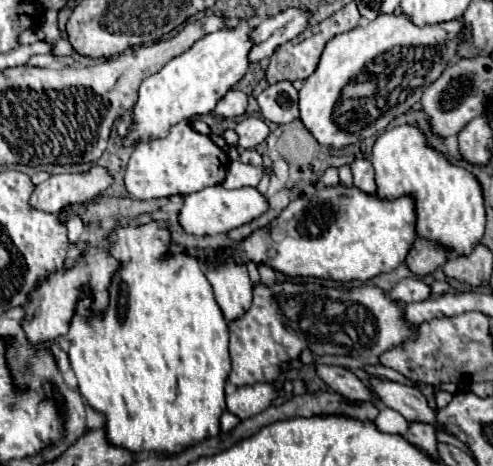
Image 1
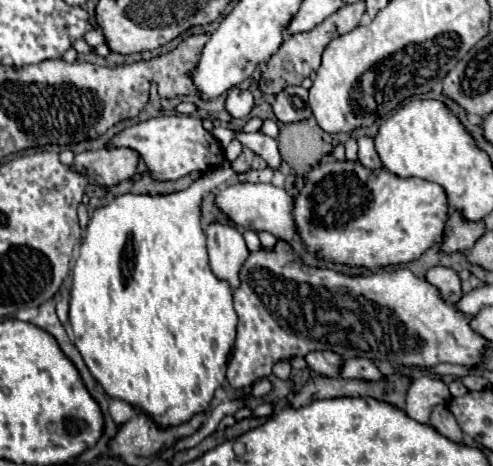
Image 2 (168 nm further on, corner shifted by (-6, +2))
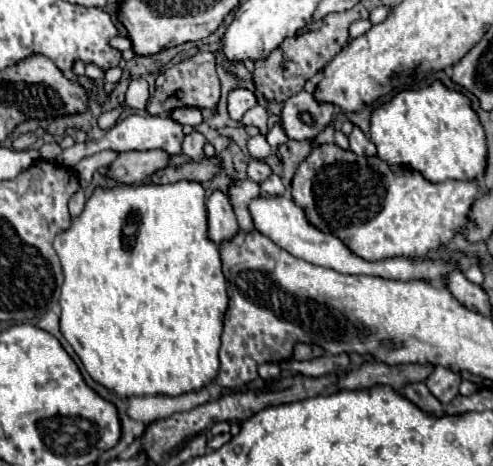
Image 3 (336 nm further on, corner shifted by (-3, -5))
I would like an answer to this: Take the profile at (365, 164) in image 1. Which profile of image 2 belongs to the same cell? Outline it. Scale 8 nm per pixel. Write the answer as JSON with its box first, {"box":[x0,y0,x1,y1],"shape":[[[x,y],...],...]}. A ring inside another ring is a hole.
{"box":[358,138,382,170],"shape":[[[358,138],[358,162],[370,170],[382,168],[380,156],[374,150],[374,140],[372,138]]]}

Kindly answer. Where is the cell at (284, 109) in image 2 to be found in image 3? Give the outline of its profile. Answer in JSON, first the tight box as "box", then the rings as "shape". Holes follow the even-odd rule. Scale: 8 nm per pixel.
{"box":[281,91,333,141],"shape":[[[301,91],[283,103],[281,125],[289,139],[309,141],[329,127],[333,111],[331,103],[319,103],[311,93]]]}

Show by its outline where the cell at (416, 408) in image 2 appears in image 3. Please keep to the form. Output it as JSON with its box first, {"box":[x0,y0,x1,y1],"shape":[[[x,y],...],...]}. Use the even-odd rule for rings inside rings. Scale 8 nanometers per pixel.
{"box":[425,367,461,403],"shape":[[[435,367],[433,375],[429,375],[429,379],[425,381],[429,391],[441,401],[441,403],[449,403],[457,393],[459,393],[459,383],[461,383],[461,375],[451,371],[449,367]]]}

